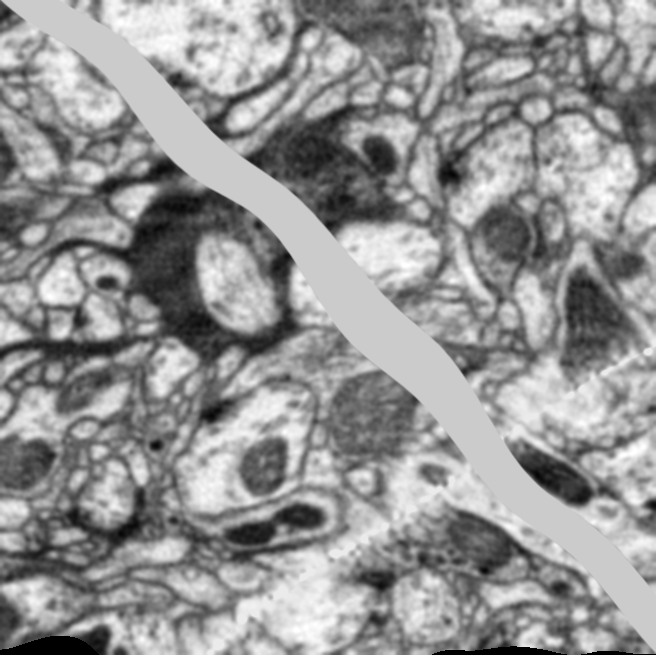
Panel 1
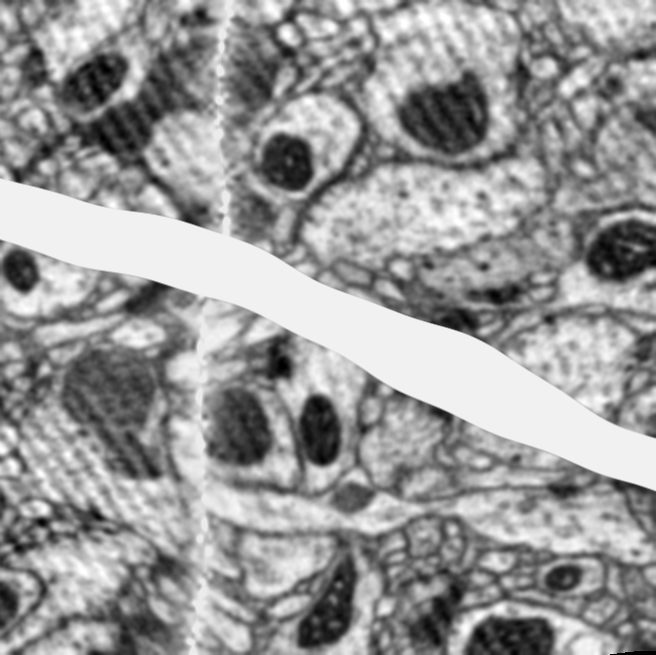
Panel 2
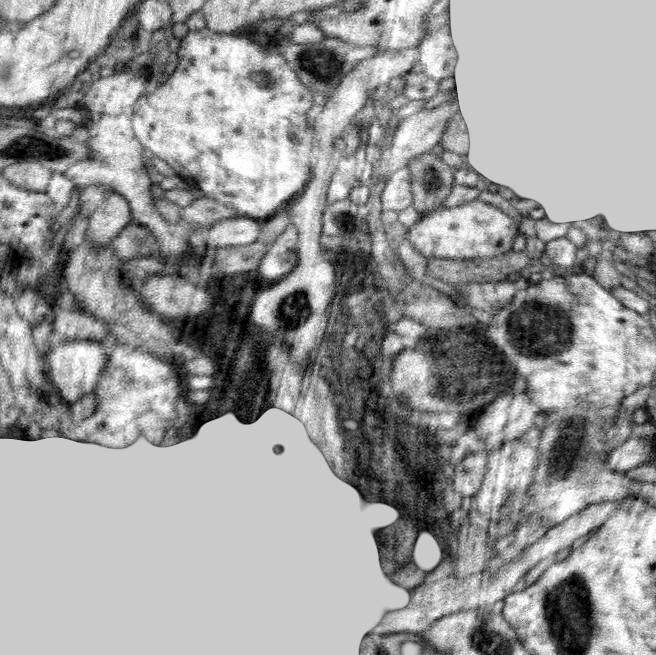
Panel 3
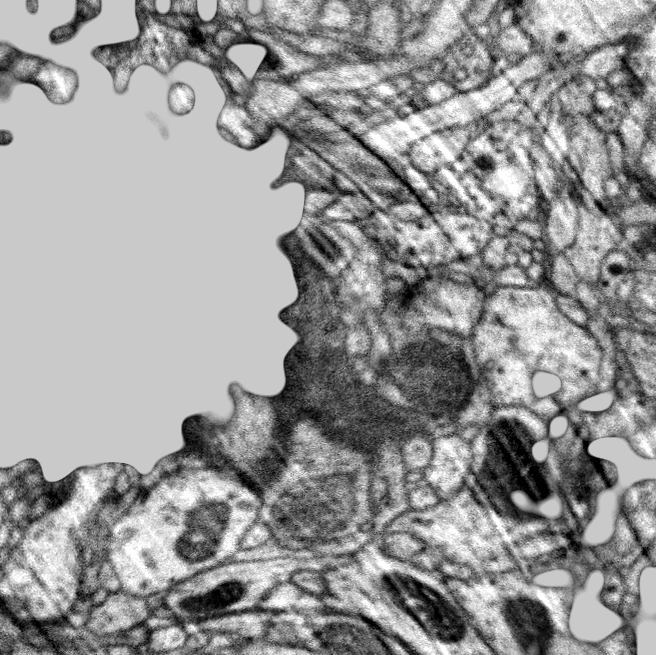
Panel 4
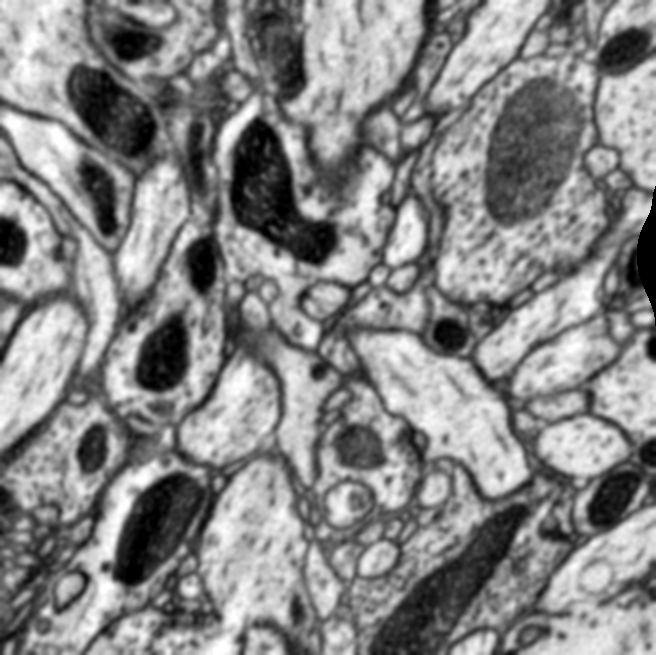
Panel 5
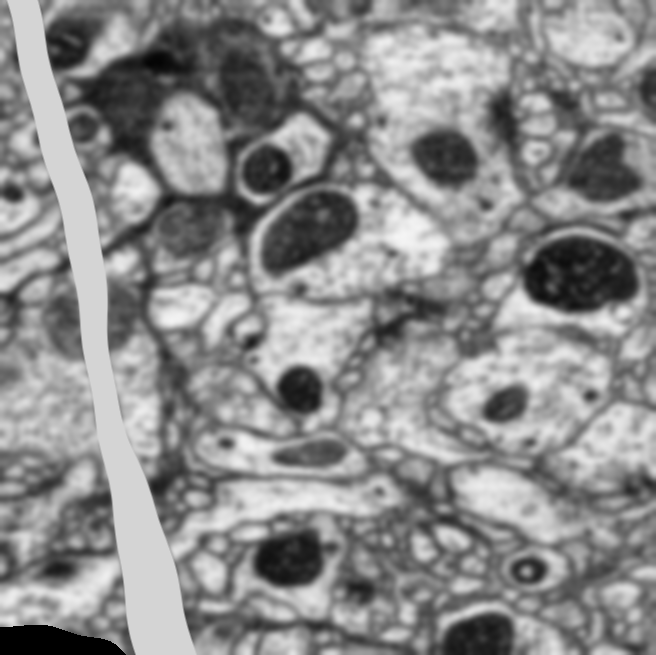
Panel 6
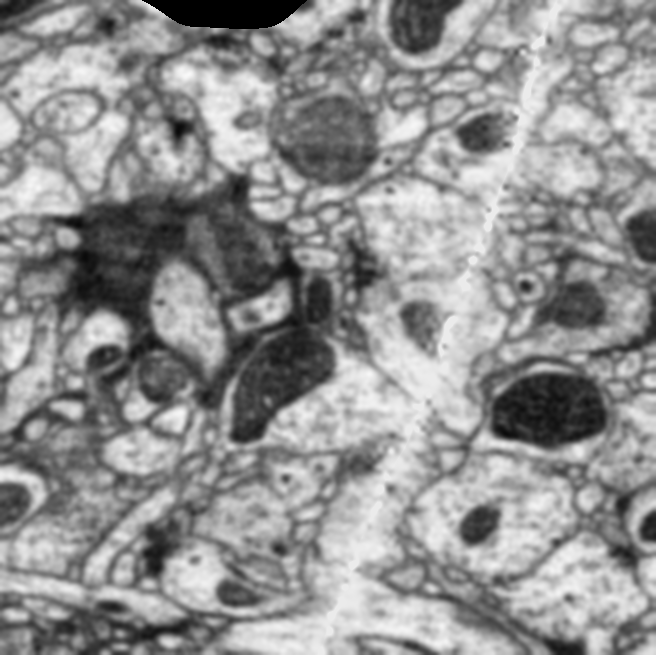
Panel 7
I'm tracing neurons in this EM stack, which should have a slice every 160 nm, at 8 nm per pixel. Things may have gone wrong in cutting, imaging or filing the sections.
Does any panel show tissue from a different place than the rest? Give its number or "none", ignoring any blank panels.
5

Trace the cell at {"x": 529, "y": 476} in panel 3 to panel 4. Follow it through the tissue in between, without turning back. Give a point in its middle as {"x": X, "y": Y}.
{"x": 450, "y": 465}

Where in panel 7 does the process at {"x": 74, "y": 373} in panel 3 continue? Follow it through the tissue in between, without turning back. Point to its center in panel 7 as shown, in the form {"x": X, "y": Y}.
{"x": 15, "y": 336}

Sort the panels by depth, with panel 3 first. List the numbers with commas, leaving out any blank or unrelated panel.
3, 4, 1, 7, 6, 2

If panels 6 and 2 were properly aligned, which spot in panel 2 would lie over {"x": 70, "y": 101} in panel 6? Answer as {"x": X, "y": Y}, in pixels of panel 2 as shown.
{"x": 77, "y": 152}

